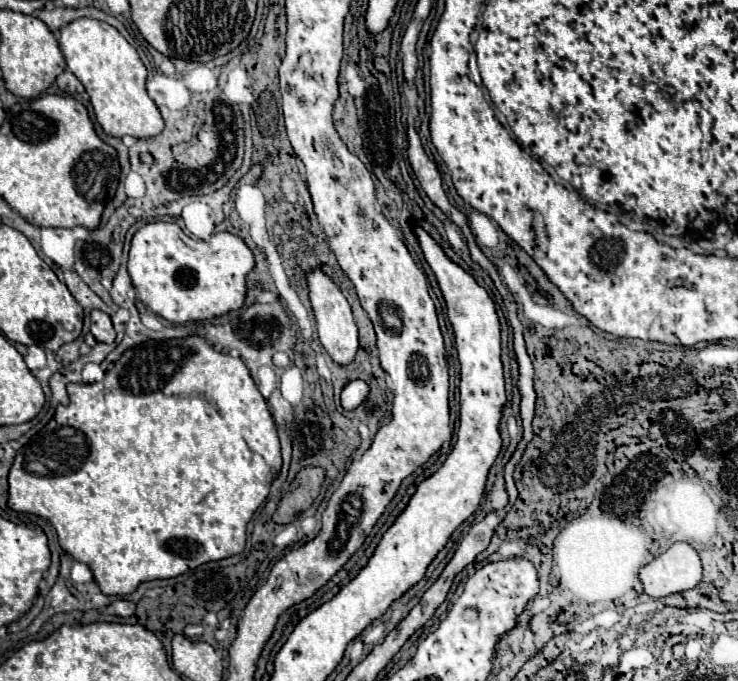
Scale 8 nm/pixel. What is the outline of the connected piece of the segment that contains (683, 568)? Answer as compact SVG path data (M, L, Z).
M684 541L640 569L640 581L650 597L668 597L696 587L702 581L702 563L696 549Z

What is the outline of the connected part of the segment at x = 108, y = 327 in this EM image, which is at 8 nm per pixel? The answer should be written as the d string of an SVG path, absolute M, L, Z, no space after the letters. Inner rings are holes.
M92 311L90 319L92 319L90 331L92 331L92 335L96 337L96 341L102 341L102 343L114 343L116 331L114 331L114 327L112 327L110 317L108 317L106 313L102 313L102 311Z

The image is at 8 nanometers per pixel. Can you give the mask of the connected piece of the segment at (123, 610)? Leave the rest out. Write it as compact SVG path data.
M116 599L114 603L112 603L112 607L114 607L114 613L118 615L118 617L130 617L132 613L134 613L134 603L132 601L124 601L124 599Z

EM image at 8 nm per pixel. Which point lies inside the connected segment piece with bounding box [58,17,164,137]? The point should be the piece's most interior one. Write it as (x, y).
(109, 67)

